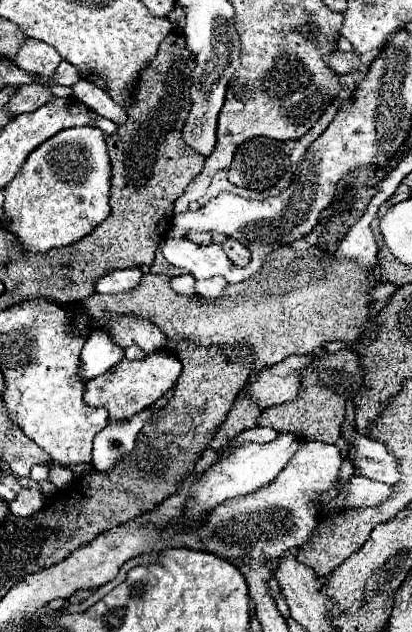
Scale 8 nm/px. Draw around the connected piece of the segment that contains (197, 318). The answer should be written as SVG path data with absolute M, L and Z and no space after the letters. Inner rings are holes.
M289 247L275 249L267 255L263 267L247 281L225 285L219 299L205 299L197 293L175 293L169 285L173 277L175 275L167 273L147 273L135 293L95 293L87 297L81 301L85 313L75 315L73 319L75 327L81 333L85 333L89 325L101 329L105 323L103 311L111 311L113 315L135 313L155 323L169 337L171 347L183 337L205 347L217 343L227 343L231 347L247 345L253 349L253 369L261 371L265 365L279 363L287 355L309 355L319 351L321 345L329 341L357 343L379 313L377 307L369 305L373 281L365 271L359 271L353 261L341 259L319 247L301 251Z

